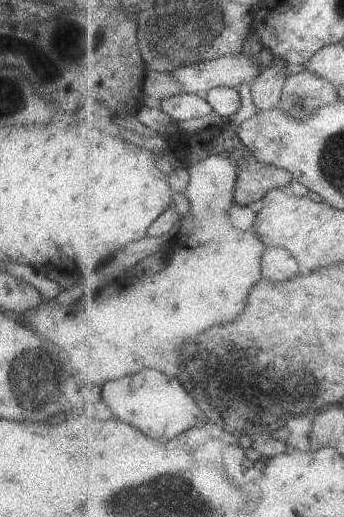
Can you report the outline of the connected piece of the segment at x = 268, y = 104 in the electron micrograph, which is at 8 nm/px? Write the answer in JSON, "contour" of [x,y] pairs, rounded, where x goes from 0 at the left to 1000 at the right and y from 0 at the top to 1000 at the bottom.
{"contour":[[[797,112],[744,157],[727,161],[730,182],[753,215],[791,215],[814,203],[826,162],[834,155],[826,137],[837,124],[843,122],[831,116]]]}

